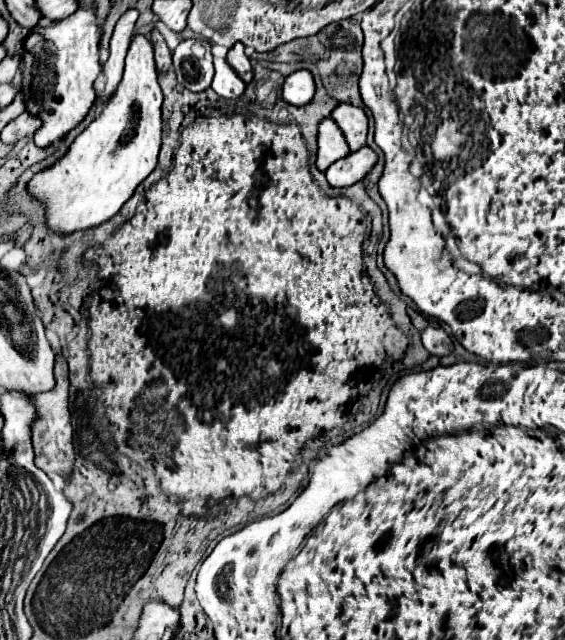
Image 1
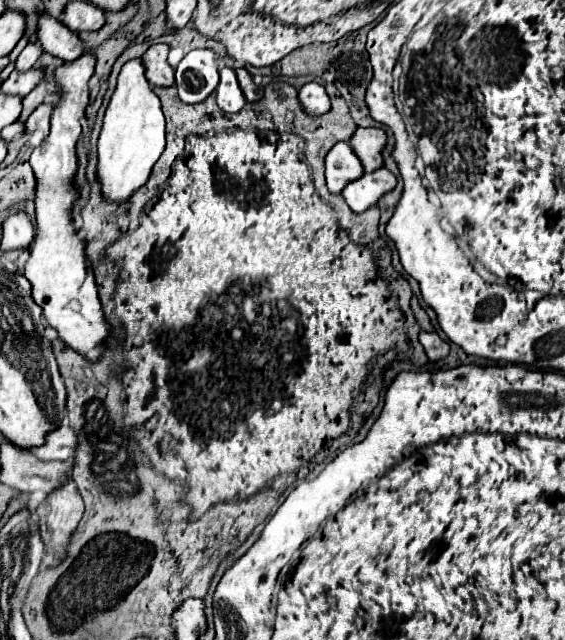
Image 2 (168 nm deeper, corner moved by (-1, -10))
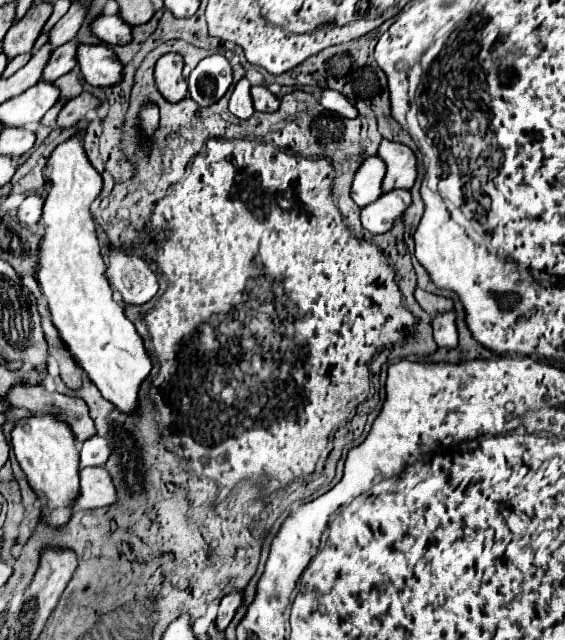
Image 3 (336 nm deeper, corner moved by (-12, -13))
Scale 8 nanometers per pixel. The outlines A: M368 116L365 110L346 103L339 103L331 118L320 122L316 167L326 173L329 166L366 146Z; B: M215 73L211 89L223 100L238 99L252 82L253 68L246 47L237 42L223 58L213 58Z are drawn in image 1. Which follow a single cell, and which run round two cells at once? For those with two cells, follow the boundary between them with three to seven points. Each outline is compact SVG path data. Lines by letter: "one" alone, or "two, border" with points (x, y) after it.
A: two, border (331, 116), (331, 119), (343, 133), (345, 142), (351, 151)
B: two, border (225, 57), (227, 63), (246, 85)

